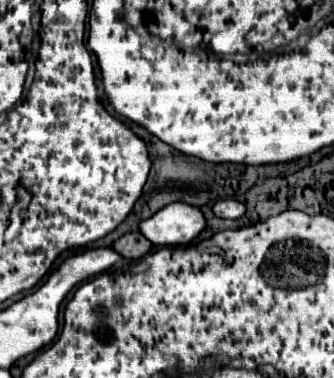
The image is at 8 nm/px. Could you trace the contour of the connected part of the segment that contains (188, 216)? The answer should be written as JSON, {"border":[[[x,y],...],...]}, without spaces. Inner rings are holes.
{"border":[[[185,202],[167,204],[139,224],[139,232],[153,246],[185,246],[193,242],[203,228],[205,218],[201,210]]]}

